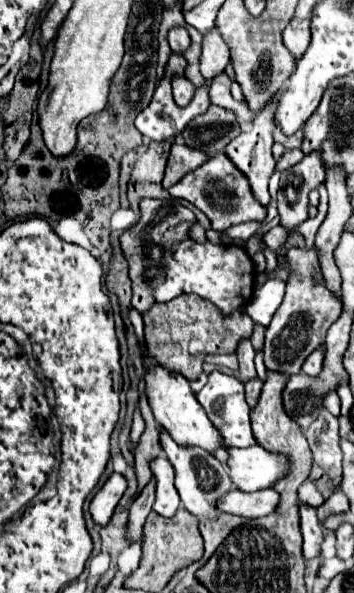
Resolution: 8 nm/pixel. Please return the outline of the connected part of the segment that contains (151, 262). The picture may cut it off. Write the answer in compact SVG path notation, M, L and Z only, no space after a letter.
M145 198L139 204L139 220L125 230L119 236L121 242L121 250L125 254L125 260L129 262L129 276L133 282L133 300L131 306L145 314L149 310L149 304L153 304L153 290L157 284L161 284L165 280L165 270L169 260L171 260L171 248L175 244L179 244L181 240L189 238L187 232L191 228L191 224L195 222L195 216L191 212L177 212L177 202L173 198L165 198L165 200L153 200L153 198Z

